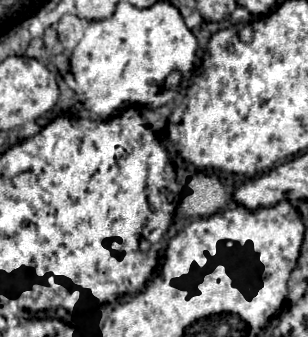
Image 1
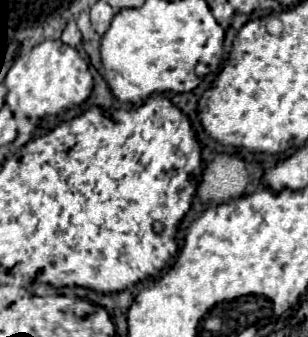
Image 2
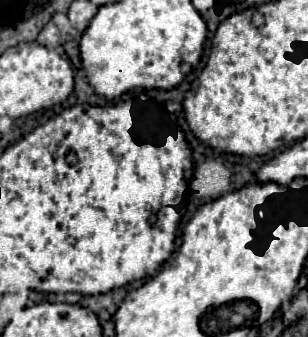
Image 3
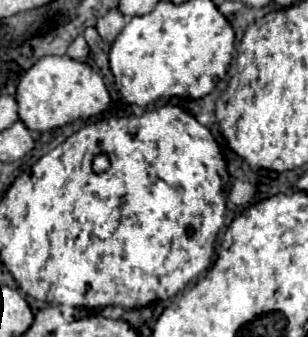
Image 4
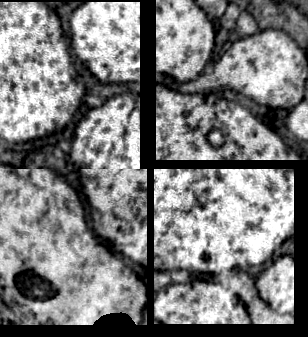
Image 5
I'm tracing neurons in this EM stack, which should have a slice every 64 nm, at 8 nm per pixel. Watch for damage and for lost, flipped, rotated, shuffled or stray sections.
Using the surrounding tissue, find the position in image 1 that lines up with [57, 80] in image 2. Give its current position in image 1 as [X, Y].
[25, 94]

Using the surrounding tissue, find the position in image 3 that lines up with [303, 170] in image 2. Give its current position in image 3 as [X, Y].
[286, 171]

